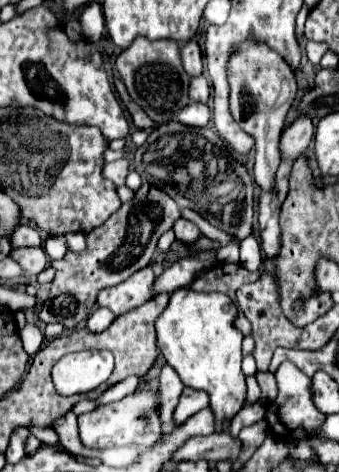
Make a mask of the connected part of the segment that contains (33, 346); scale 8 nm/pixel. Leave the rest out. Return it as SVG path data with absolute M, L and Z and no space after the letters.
M25 325L25 329L21 329L21 341L23 341L23 347L25 347L25 351L29 353L29 355L35 355L39 349L41 349L41 345L43 345L43 333L35 327L35 325Z

